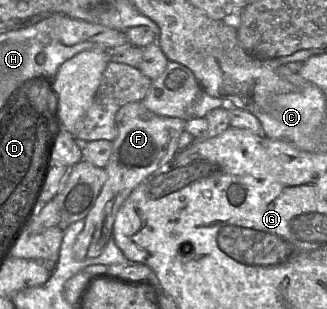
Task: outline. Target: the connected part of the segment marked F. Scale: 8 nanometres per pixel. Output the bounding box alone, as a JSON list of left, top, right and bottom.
[73,101,186,261]

